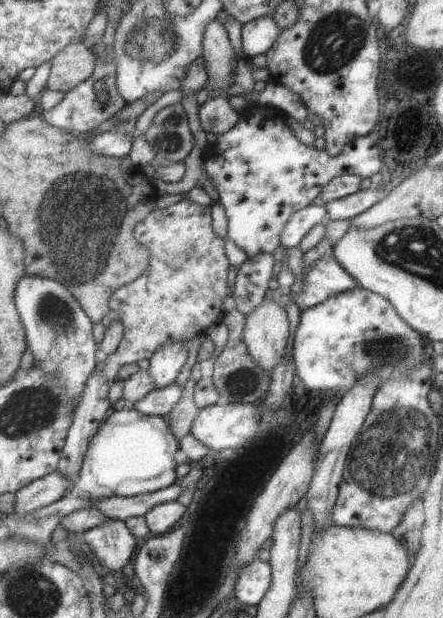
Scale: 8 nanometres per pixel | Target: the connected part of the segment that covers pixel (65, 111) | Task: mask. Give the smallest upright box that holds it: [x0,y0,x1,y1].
[37,55,126,137]

